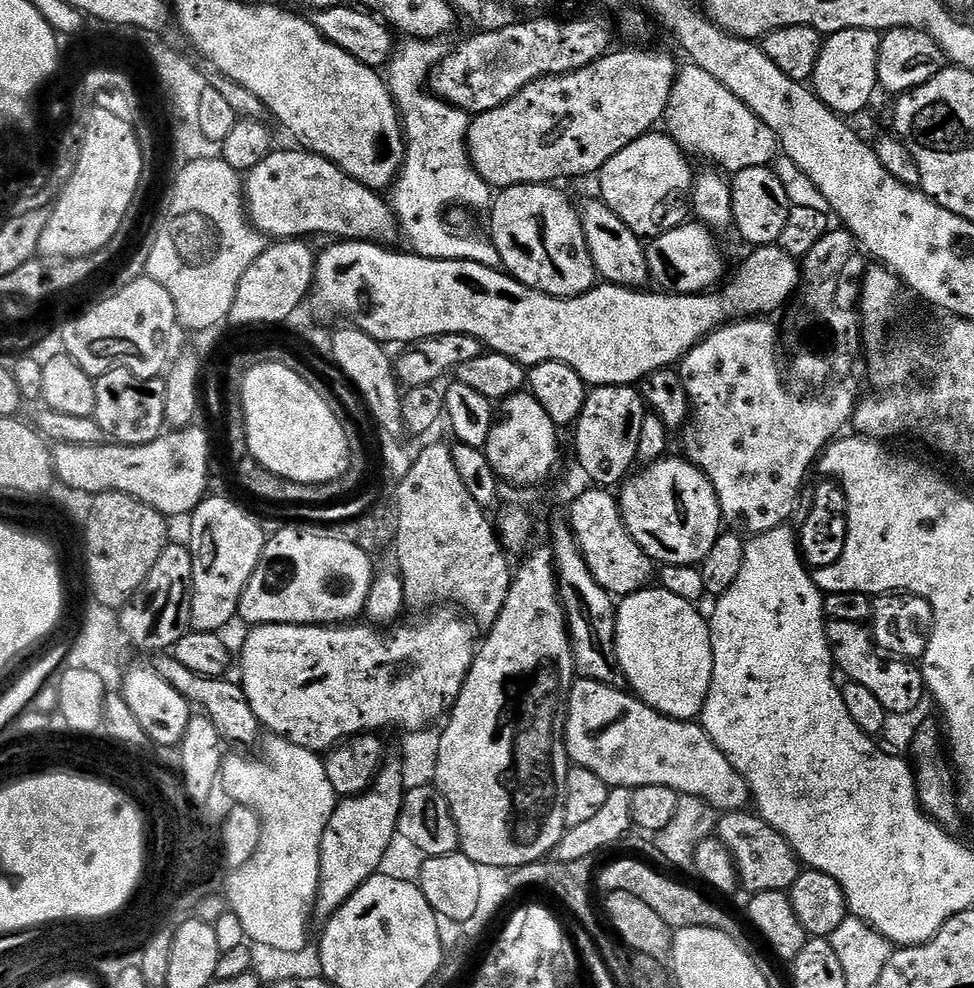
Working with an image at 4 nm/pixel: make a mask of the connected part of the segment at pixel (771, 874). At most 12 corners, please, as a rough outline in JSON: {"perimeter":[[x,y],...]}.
{"perimeter":[[755,811],[723,813],[714,836],[748,894],[784,892],[802,865]]}

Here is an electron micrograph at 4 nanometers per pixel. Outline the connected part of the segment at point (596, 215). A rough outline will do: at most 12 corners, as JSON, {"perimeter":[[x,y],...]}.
{"perimeter":[[599,198],[578,208],[596,275],[649,283],[641,237]]}

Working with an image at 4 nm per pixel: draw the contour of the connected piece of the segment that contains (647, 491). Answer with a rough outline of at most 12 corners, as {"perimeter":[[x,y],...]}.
{"perimeter":[[661,458],[618,492],[657,565],[703,564],[721,534],[710,478]]}

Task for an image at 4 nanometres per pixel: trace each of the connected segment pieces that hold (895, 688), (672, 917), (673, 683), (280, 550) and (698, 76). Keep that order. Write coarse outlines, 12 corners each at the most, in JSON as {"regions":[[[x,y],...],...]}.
{"regions":[[[827,621],[832,662],[889,714],[926,700],[915,663],[882,654],[871,631]],[[640,860],[598,872],[601,893],[626,890],[672,930],[740,924],[700,892]],[[649,586],[616,608],[614,663],[639,696],[708,696],[709,621]],[[328,532],[267,537],[240,598],[261,624],[355,621],[373,557]],[[679,69],[662,122],[730,174],[767,167],[773,131],[712,74]]]}

